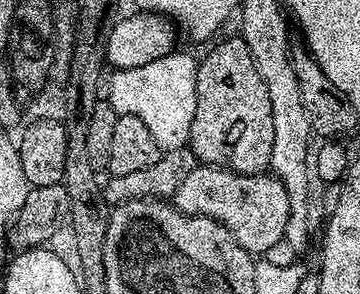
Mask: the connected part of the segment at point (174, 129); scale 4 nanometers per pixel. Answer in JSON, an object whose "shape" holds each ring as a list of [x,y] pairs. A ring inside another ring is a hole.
{"shape":[[[175,49],[164,59],[157,59],[148,65],[140,65],[136,69],[118,69],[113,72],[110,79],[110,95],[108,102],[112,109],[119,115],[135,115],[148,125],[152,137],[156,137],[156,145],[160,145],[163,152],[172,149],[180,149],[187,146],[190,141],[192,129],[192,117],[196,117],[196,73],[198,72],[199,60],[193,59],[186,51]]]}

